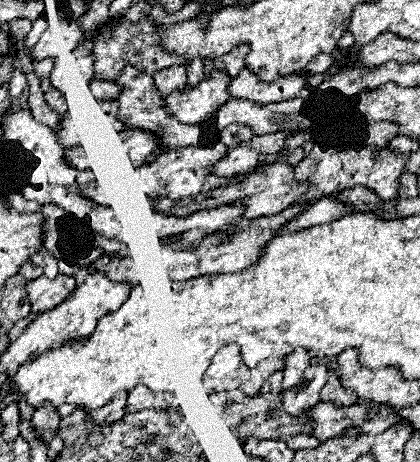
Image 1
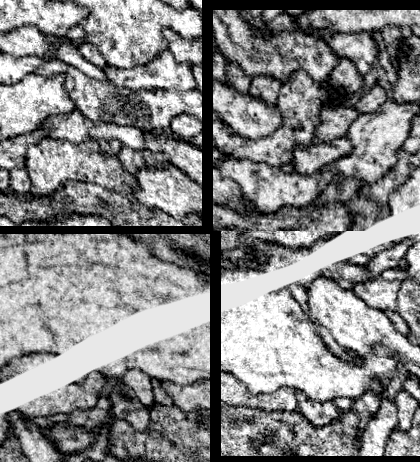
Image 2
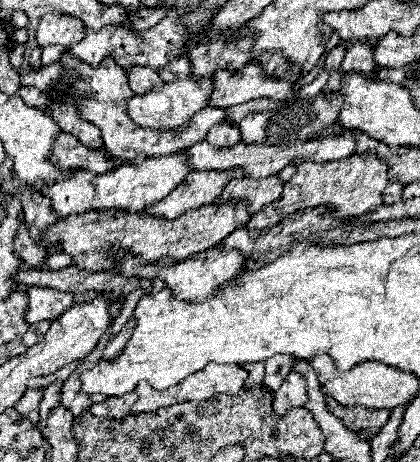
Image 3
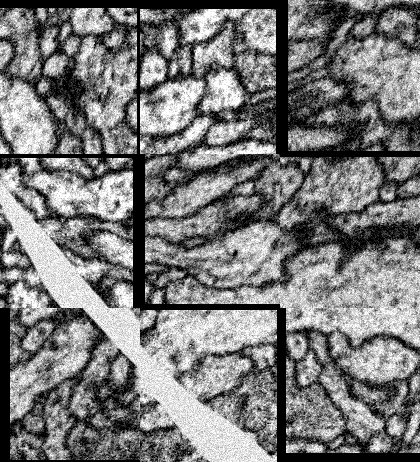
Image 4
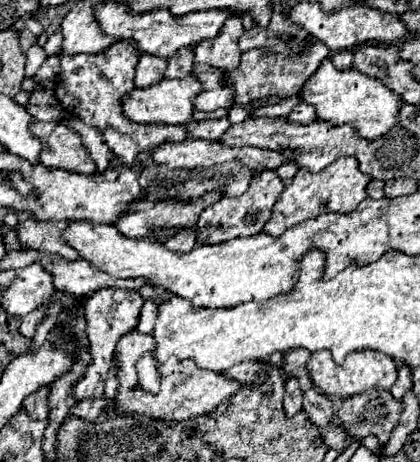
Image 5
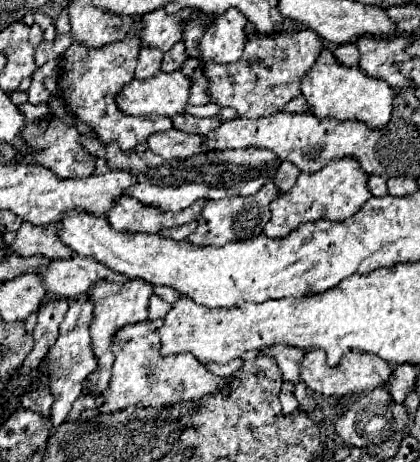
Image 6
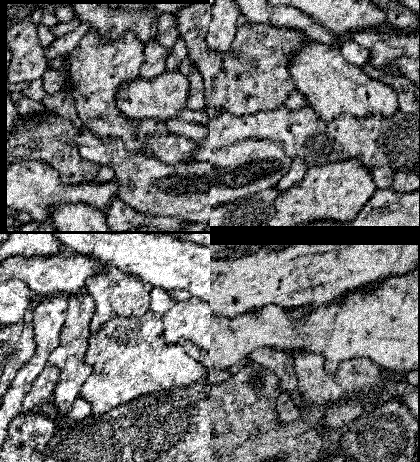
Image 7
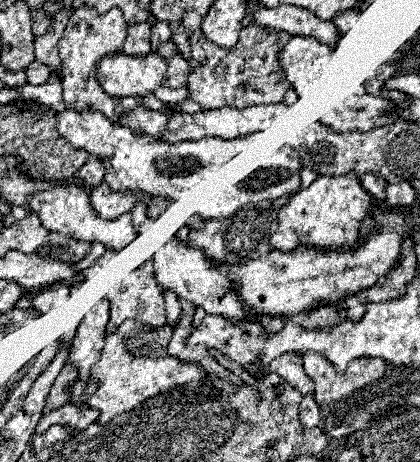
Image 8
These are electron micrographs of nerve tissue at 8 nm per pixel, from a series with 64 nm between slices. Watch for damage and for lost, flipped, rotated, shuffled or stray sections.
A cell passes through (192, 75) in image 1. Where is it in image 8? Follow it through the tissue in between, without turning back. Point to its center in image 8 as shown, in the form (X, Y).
(161, 34)

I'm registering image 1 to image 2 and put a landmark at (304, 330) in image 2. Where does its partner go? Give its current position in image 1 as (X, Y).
(122, 330)

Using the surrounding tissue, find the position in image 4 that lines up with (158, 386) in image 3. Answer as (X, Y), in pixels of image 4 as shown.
(150, 403)

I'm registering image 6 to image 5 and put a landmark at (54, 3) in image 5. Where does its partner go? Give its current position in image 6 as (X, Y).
(55, 0)

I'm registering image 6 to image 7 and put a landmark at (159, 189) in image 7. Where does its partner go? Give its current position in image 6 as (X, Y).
(154, 179)

